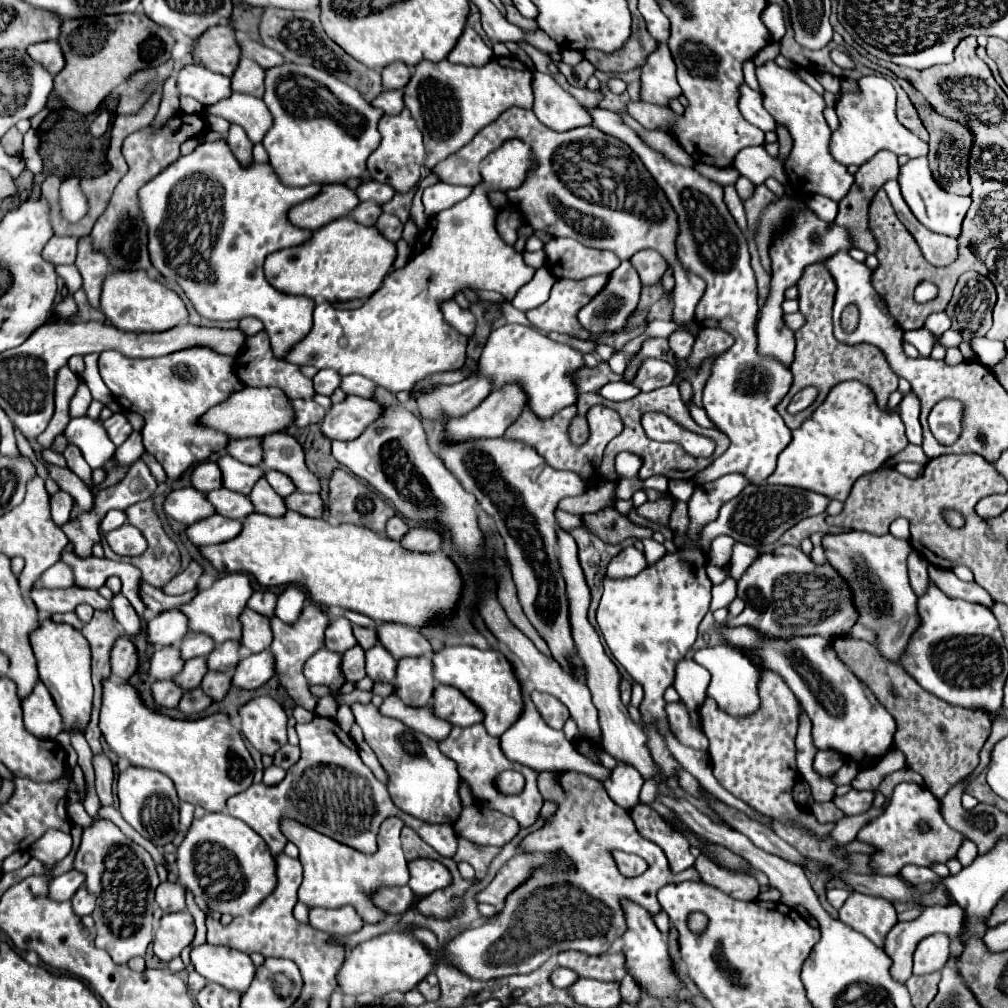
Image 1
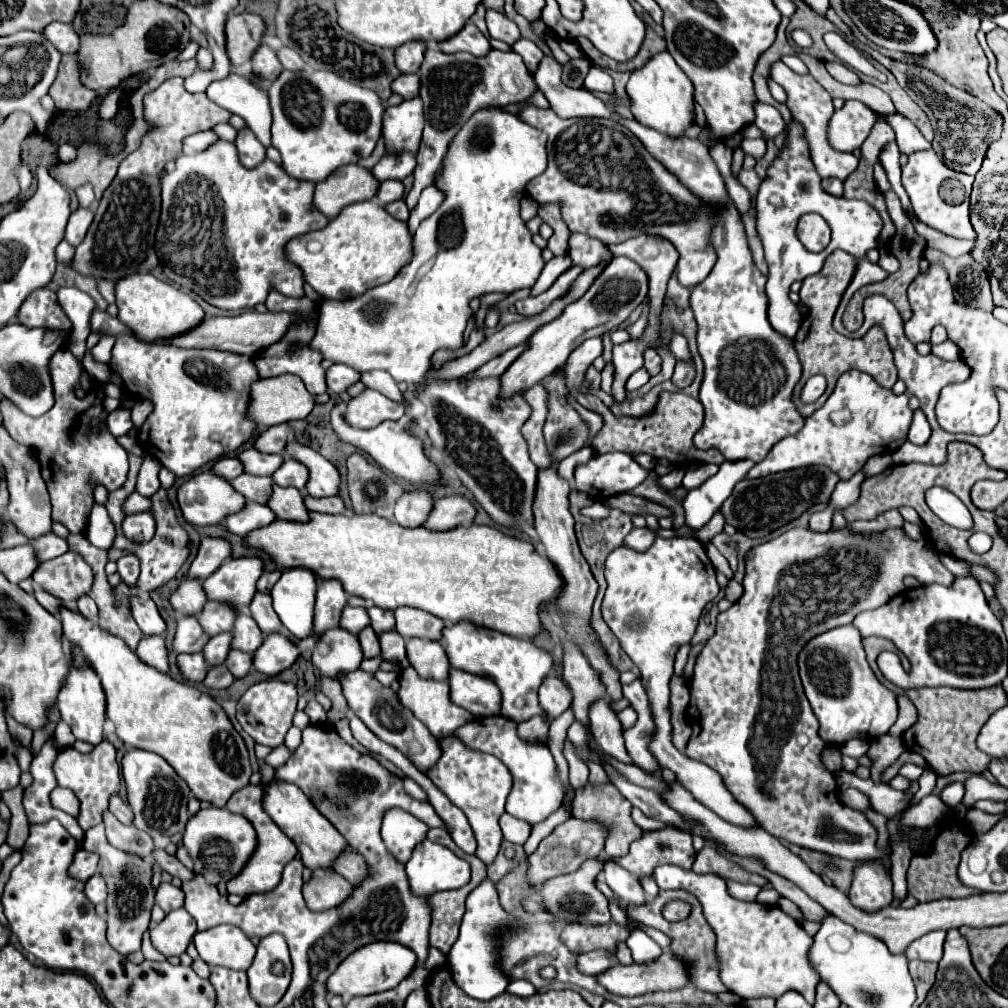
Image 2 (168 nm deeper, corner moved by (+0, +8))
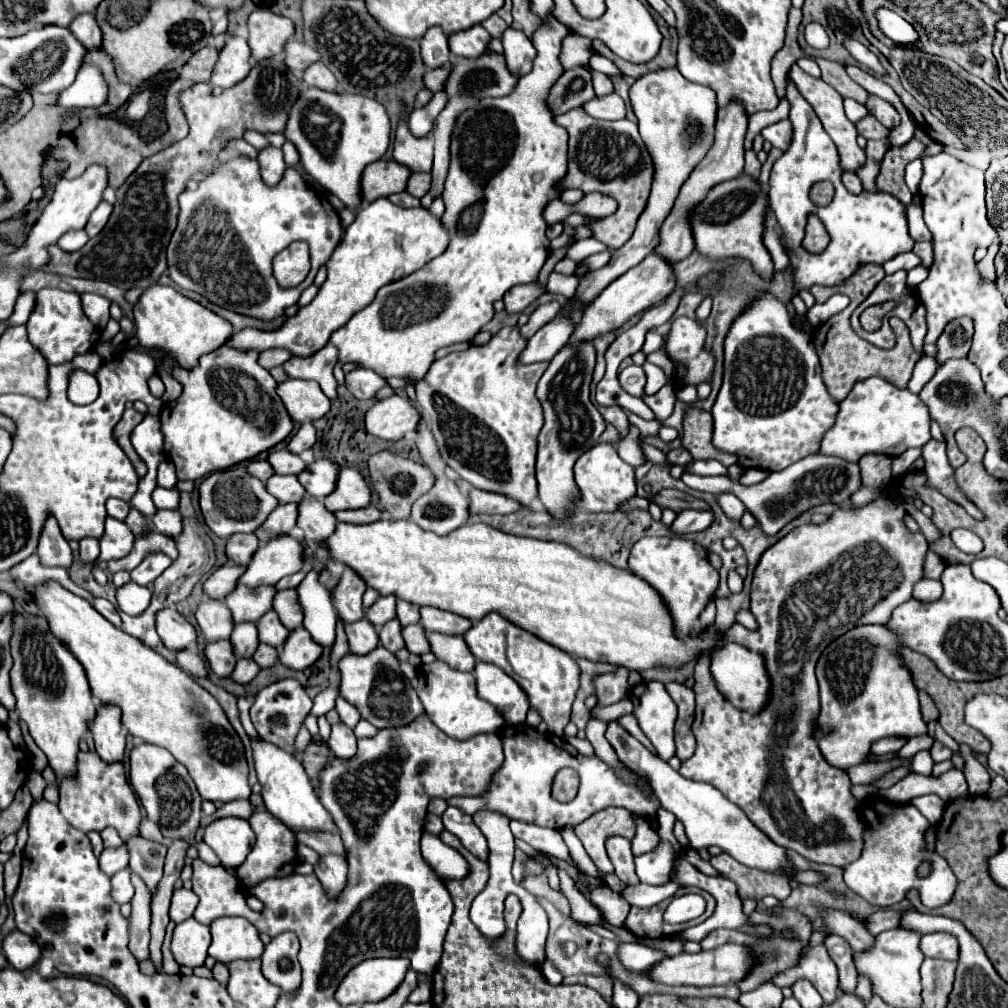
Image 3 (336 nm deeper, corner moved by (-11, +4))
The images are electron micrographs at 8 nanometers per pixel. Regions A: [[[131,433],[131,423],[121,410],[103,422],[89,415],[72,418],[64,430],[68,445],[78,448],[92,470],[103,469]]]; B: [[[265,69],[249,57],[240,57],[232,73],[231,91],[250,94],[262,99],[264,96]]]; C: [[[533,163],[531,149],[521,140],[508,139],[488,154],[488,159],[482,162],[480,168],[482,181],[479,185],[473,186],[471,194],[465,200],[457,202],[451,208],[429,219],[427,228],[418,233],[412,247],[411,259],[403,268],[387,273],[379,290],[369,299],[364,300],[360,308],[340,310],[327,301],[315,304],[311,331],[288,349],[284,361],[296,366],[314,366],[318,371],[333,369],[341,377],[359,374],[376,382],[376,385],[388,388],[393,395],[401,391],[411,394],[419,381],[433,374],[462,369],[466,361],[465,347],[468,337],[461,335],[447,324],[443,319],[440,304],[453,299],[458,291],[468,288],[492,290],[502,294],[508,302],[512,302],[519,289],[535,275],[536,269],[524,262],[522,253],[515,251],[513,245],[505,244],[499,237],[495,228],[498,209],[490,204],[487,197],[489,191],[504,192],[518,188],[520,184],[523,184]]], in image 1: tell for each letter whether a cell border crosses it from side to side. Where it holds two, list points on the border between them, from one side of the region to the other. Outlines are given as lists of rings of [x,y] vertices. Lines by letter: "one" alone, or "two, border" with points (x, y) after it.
A: two, border (102, 422), (103, 429), (115, 447)
B: one
C: one

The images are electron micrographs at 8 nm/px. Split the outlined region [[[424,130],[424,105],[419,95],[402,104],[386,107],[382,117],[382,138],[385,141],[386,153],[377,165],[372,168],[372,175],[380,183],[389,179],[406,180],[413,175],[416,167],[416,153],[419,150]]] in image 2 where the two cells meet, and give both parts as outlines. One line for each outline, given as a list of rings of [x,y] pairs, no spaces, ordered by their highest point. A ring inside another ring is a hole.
[[[419,95],[384,110],[382,138],[385,141],[386,153],[417,153],[423,130],[424,105]]]
[[[385,153],[377,165],[372,168],[372,175],[380,183],[389,179],[406,180],[413,175],[416,167],[416,153]]]

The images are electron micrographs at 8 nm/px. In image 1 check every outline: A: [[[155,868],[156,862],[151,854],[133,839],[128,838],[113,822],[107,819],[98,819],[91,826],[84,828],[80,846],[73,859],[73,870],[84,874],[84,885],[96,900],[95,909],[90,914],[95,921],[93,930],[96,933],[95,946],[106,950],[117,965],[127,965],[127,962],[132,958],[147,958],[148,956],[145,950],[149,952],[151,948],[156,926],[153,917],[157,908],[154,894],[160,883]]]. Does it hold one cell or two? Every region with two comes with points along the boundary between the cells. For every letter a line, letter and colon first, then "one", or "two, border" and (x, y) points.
A: one

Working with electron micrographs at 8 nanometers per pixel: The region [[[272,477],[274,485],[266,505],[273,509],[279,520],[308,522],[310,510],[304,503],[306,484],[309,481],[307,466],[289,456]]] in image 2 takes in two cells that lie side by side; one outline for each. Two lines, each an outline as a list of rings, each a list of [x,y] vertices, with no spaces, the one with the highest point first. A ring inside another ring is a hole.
[[[289,456],[272,477],[274,485],[305,491],[307,481],[309,481],[309,471],[305,464]]]
[[[273,485],[267,506],[273,509],[279,520],[287,522],[308,522],[309,509],[304,503],[305,491],[292,487]]]

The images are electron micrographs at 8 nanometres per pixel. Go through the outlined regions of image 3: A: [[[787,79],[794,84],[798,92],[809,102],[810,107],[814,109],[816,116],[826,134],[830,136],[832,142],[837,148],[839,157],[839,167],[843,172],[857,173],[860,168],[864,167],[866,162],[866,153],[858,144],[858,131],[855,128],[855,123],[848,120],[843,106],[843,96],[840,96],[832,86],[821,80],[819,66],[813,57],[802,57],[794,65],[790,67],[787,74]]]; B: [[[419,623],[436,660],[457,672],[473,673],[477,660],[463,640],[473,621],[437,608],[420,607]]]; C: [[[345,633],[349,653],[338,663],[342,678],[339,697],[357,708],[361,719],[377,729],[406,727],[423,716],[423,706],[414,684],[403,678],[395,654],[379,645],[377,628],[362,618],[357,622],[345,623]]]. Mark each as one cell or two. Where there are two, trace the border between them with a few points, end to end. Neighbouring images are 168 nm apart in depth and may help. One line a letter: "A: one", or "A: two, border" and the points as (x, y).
A: two, border (795, 62), (810, 75), (814, 77), (819, 76)
B: two, border (425, 632), (436, 631), (447, 635), (462, 636)
C: two, border (378, 644), (365, 655), (349, 653)

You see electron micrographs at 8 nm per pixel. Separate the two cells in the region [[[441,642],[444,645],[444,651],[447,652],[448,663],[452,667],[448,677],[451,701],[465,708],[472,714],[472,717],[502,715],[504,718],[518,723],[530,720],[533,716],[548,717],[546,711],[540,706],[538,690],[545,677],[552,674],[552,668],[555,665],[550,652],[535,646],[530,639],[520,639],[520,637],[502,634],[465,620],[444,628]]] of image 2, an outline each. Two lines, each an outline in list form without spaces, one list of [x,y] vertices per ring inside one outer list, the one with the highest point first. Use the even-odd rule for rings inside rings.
[[[465,620],[444,628],[441,642],[452,668],[470,672],[471,675],[486,675],[496,683],[496,687],[500,689],[501,711],[504,718],[521,723],[533,716],[548,717],[540,706],[538,690],[545,677],[552,674],[555,665],[550,652],[535,646],[530,639],[502,634]]]
[[[450,668],[448,684],[451,701],[465,708],[466,711],[472,714],[472,717],[483,718],[502,715],[500,689],[486,675],[471,675],[470,672],[459,671],[458,668]]]

